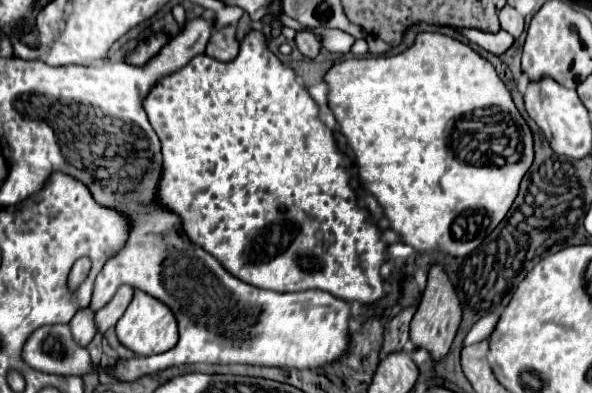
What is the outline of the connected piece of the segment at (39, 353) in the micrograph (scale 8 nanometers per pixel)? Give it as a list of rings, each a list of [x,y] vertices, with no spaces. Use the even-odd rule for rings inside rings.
[[[44,325],[44,327],[36,329],[28,337],[24,351],[22,351],[22,357],[32,369],[38,369],[44,373],[60,373],[60,375],[88,375],[94,371],[100,373],[100,365],[94,365],[88,355],[88,349],[78,345],[72,339],[68,325]]]

